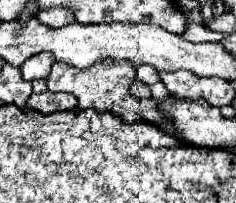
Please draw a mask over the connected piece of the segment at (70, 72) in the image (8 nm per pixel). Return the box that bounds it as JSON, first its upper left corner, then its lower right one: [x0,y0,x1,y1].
[48,61,140,123]

